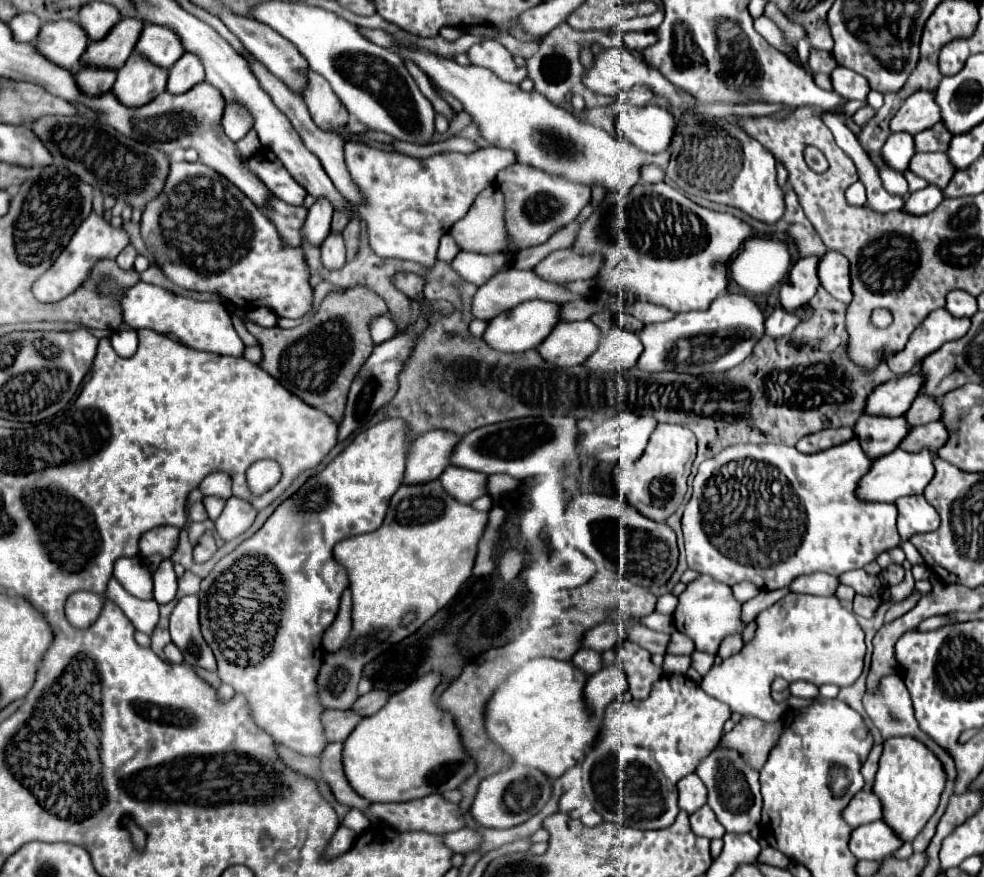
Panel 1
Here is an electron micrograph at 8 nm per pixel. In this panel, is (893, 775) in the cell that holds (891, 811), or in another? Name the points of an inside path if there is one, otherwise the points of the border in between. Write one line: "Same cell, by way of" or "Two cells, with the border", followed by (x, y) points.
Same cell, by way of (886, 795), (893, 787)

